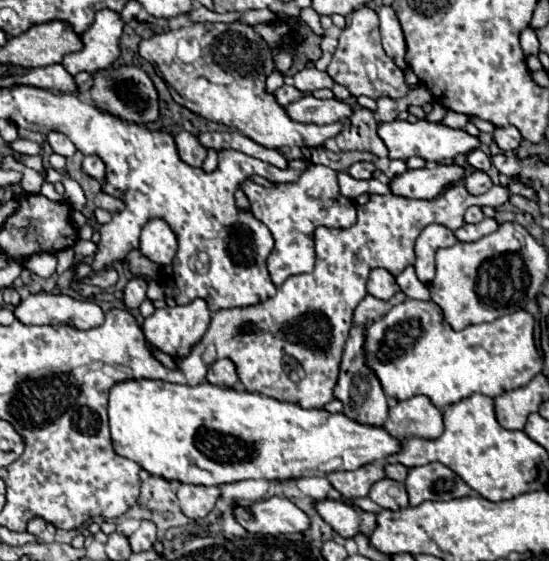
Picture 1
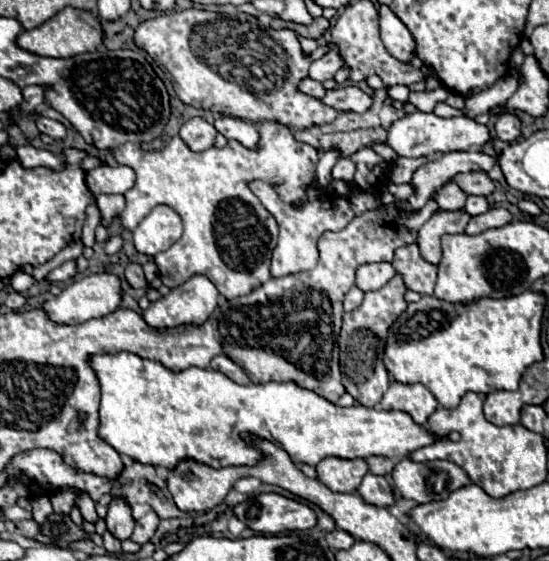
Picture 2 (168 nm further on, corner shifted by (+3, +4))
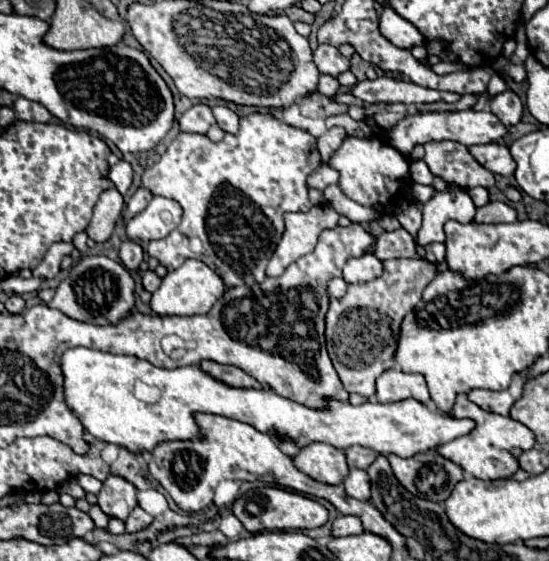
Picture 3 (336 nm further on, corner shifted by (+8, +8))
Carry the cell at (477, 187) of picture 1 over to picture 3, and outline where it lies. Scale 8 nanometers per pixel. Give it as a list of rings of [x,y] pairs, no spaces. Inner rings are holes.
[[[428,142],[424,144],[424,162],[434,176],[440,176],[448,184],[456,184],[464,190],[482,186],[494,188],[494,174],[484,170],[470,154],[468,148],[458,142]]]

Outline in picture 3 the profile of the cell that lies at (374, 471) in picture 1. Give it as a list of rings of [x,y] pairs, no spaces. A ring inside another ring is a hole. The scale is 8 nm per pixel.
[[[314,442],[312,446],[300,448],[300,454],[294,458],[294,464],[300,472],[324,484],[342,484],[350,474],[346,454],[330,444]]]

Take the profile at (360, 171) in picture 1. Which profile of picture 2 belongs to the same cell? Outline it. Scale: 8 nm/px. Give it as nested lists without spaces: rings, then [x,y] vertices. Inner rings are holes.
[[[341,158],[331,170],[331,178],[343,180],[343,182],[349,182],[353,178],[353,174],[355,174],[355,164],[349,158]]]

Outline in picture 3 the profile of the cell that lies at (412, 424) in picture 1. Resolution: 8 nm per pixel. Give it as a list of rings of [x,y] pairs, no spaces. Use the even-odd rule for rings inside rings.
[[[390,368],[376,380],[376,398],[378,402],[398,402],[414,398],[426,404],[430,400],[430,394],[422,374],[406,374],[398,368]]]

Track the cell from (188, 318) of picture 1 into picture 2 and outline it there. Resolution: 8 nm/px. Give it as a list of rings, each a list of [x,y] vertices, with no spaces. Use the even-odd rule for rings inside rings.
[[[195,274],[167,296],[153,302],[143,318],[153,328],[173,328],[179,324],[203,324],[217,308],[219,292],[209,278]]]

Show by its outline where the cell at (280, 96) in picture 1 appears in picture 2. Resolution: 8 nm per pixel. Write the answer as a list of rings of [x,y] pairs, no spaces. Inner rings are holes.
[[[305,78],[301,84],[299,84],[299,90],[309,94],[309,96],[315,96],[315,98],[323,98],[327,94],[327,90],[323,88],[321,82],[313,80],[313,78]]]

